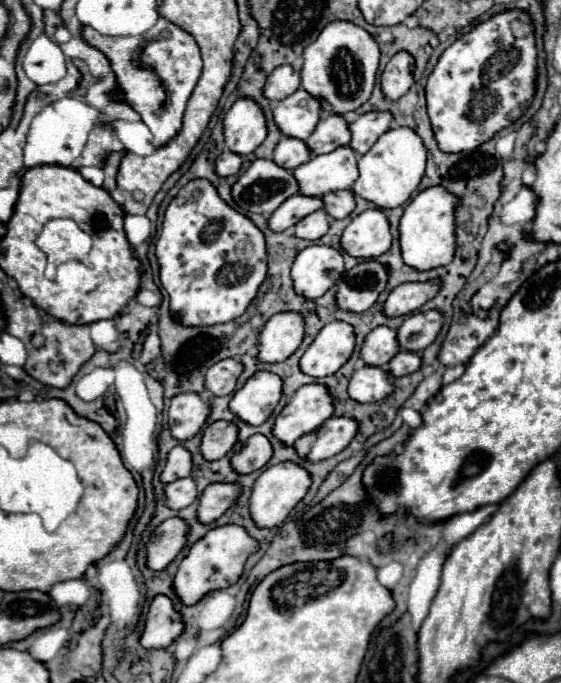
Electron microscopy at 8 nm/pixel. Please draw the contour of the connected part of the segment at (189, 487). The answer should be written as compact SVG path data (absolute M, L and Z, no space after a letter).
M186 476L186 478L178 478L170 484L166 484L166 504L170 508L186 508L190 506L194 500L198 498L198 490L196 490L196 482Z

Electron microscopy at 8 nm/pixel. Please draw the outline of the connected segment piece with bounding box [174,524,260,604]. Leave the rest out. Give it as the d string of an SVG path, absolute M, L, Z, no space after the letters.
M226 524L226 526L218 526L212 528L202 540L198 540L188 556L180 562L178 572L174 576L174 590L180 596L180 600L184 604L196 604L198 600L202 600L208 592L218 590L218 588L228 588L232 584L238 582L246 560L258 552L258 540L254 536L250 536L242 526L234 526L234 524Z

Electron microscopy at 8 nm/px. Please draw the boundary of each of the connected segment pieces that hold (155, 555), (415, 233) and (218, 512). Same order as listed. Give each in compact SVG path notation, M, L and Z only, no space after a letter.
M168 518L162 522L148 542L148 566L164 570L186 546L190 526L182 518Z
M430 186L418 192L406 206L400 220L400 248L402 258L416 270L430 270L452 262L456 252L456 210L462 200L444 186Z
M214 482L214 484L210 484L200 496L198 520L202 524L210 524L210 522L218 520L230 506L236 504L240 494L242 494L242 488L236 482Z

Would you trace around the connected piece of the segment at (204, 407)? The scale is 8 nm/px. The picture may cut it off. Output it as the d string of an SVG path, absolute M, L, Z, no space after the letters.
M196 392L178 394L172 398L170 404L170 430L172 436L180 442L190 440L200 432L200 428L206 424L212 408L208 402L202 400Z

